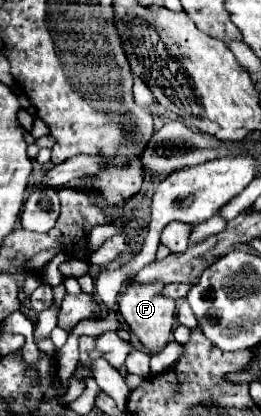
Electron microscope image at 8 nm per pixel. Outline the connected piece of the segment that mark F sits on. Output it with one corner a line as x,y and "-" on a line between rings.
129,280
123,288
123,292
119,294
119,300
117,300
119,314
123,316
123,320
131,328
131,332
139,338
141,346
149,354
161,352
167,346
167,342
171,340
173,322
175,322
175,314
177,314
177,304
163,296
163,286
165,286
165,282
141,284
137,280

